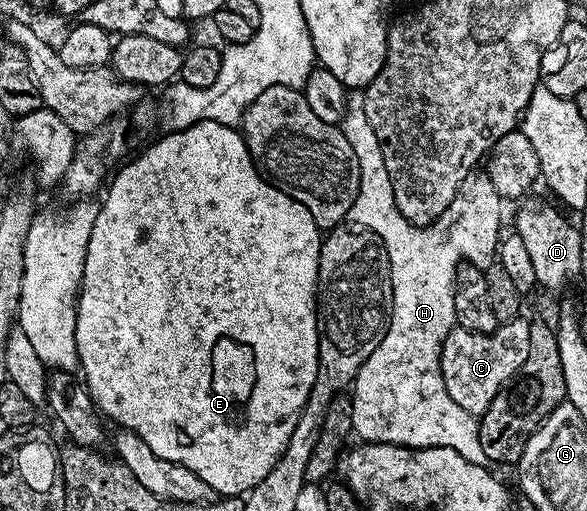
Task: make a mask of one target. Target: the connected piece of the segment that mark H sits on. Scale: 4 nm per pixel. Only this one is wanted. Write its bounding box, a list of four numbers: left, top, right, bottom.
[341,92,503,465]

